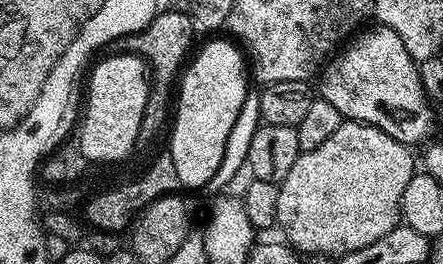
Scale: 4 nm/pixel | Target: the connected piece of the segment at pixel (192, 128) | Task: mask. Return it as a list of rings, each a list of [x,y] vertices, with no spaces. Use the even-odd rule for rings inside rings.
[[[232,41],[229,42],[207,43],[198,54],[196,51],[192,55],[179,78],[179,93],[175,98],[175,113],[171,118],[173,135],[169,138],[167,153],[171,160],[175,160],[175,172],[185,188],[204,188],[218,171],[220,161],[224,158],[227,138],[243,107],[247,91],[247,58],[240,49],[237,51],[232,46]]]

